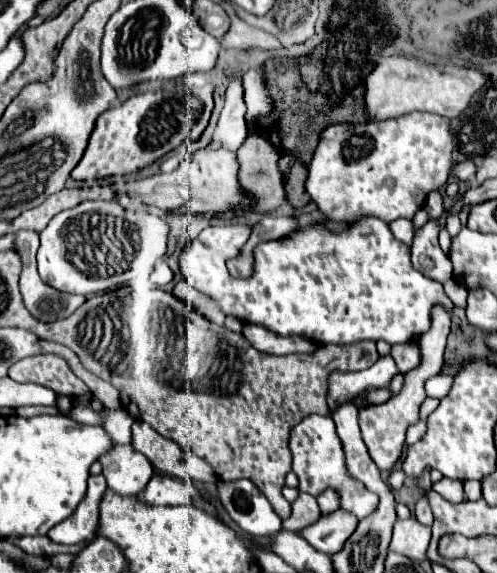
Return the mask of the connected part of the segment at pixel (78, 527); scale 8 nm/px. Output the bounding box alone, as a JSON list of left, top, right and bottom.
[49,474,107,544]

